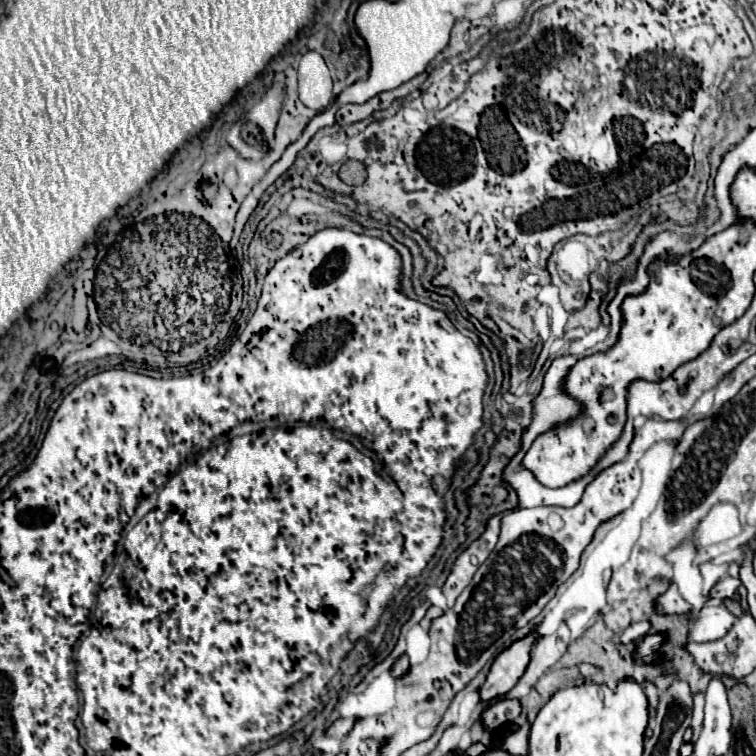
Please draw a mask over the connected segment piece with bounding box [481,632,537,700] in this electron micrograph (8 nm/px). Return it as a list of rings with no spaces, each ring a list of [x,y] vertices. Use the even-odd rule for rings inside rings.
[[[529,632],[527,636],[515,640],[509,648],[505,648],[495,658],[489,676],[487,676],[485,684],[481,686],[483,700],[503,696],[517,684],[517,680],[523,676],[523,672],[529,664],[529,658],[531,658],[529,654],[531,654],[531,648],[535,644],[535,638],[537,638],[537,634]]]

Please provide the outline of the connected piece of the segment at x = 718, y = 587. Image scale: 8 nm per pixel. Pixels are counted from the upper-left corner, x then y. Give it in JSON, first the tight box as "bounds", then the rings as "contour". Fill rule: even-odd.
{"bounds":[711,576,741,598],"contour":[[[725,576],[723,580],[719,580],[715,586],[713,586],[713,590],[711,590],[711,596],[715,596],[715,598],[731,598],[735,592],[737,592],[737,588],[741,586],[741,580],[739,578],[733,578],[733,576]]]}

